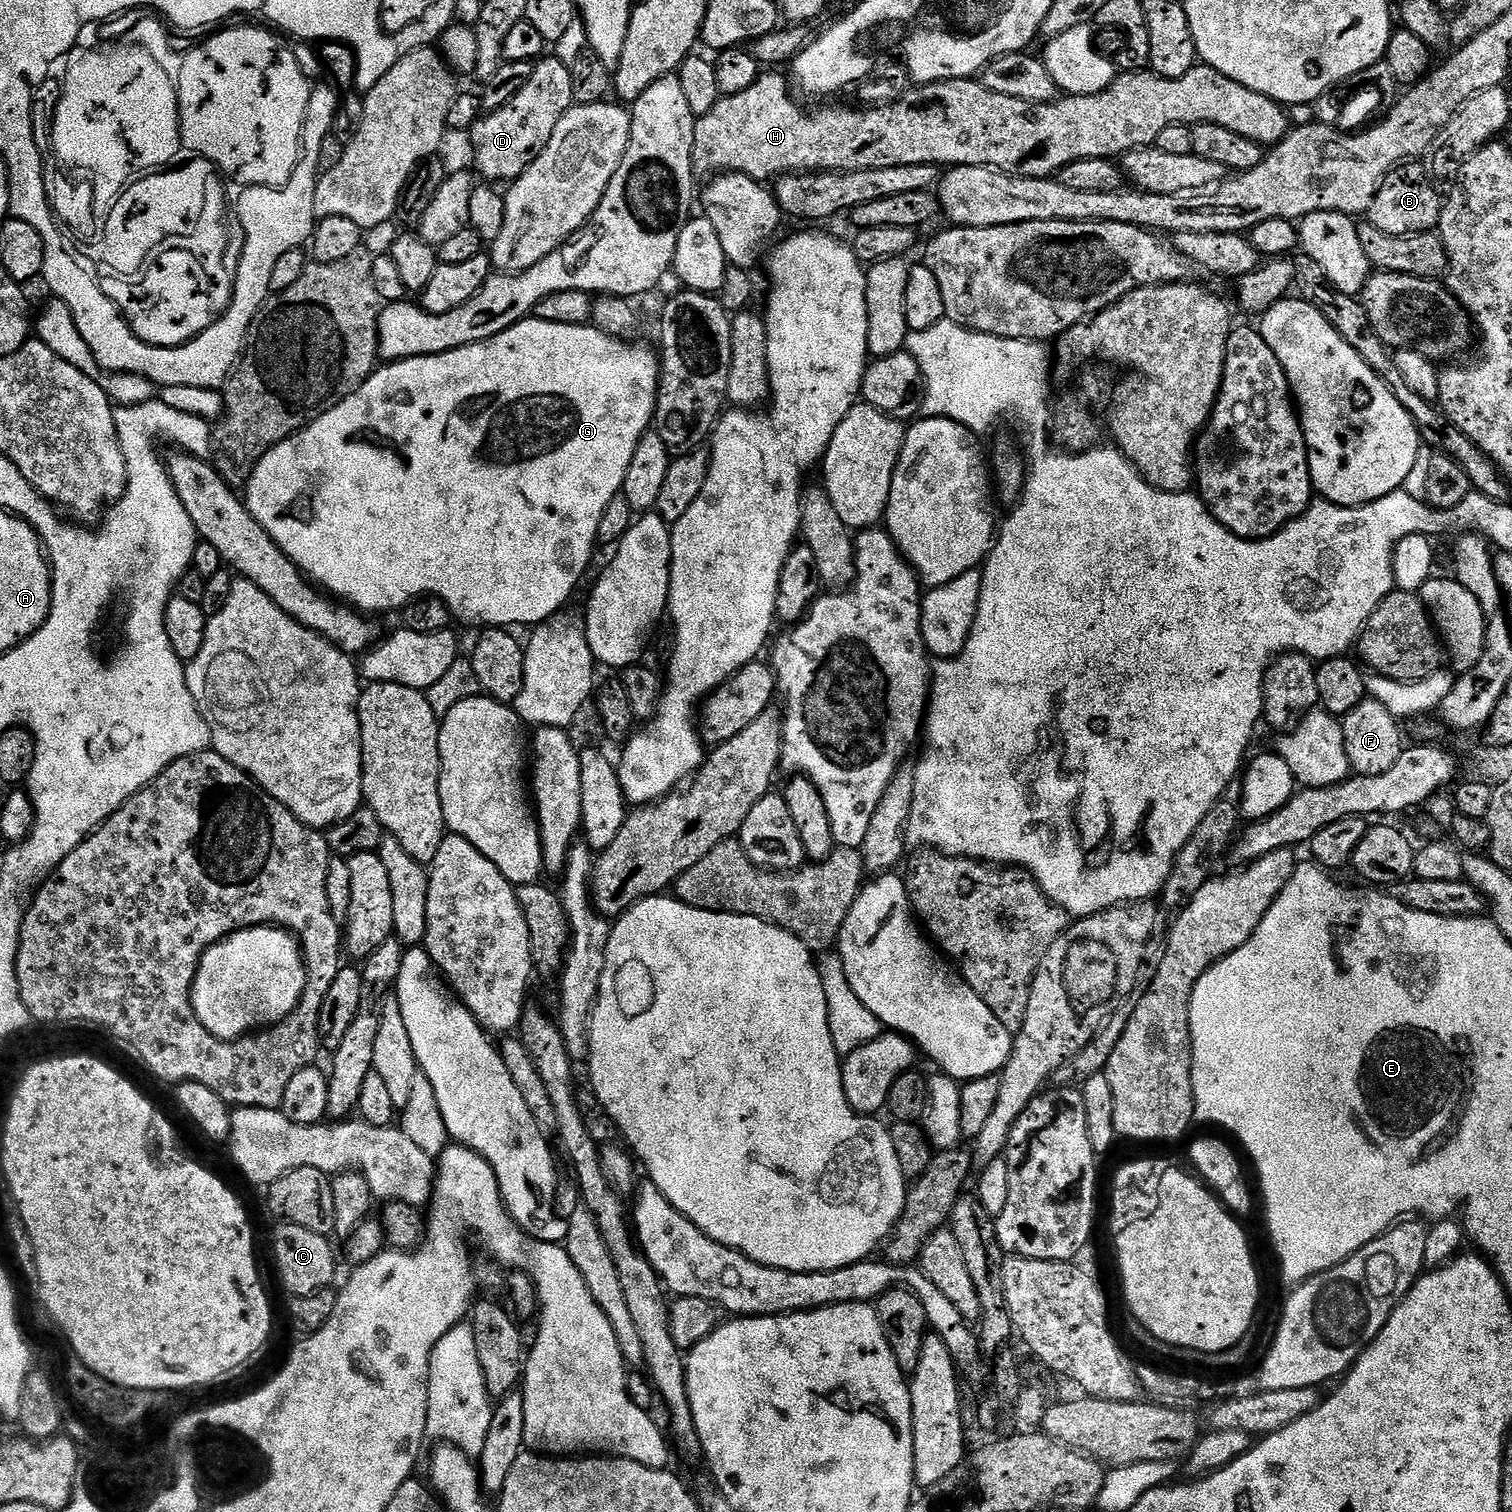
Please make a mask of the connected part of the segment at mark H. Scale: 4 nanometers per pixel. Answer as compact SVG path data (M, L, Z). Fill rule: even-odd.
M1197 66L1191 68L1186 74L1182 74L1182 78L1174 78L1173 80L1167 80L1166 78L1162 78L1161 76L1157 76L1155 72L1151 70L1124 70L1117 75L1116 79L1112 81L1112 85L1109 86L1106 90L1102 90L1098 94L1086 94L1085 96L1070 96L1067 94L1061 95L1059 98L1052 101L1051 104L1031 104L1030 102L1026 102L1022 98L1010 98L1006 94L994 94L994 90L990 90L987 88L983 82L976 78L969 78L967 80L943 80L942 82L938 82L937 84L921 84L919 86L913 87L911 90L913 92L908 92L905 94L901 100L896 100L893 104L884 104L881 108L847 108L844 104L832 104L836 102L828 102L825 108L816 108L813 112L803 112L802 109L799 108L798 105L795 104L794 101L788 97L788 84L790 88L790 80L787 75L779 76L779 71L776 70L768 70L765 71L759 78L754 82L754 86L750 86L750 90L742 90L742 94L734 94L733 96L721 96L720 100L714 106L714 110L710 110L710 114L706 114L705 116L699 117L697 119L696 125L694 126L694 150L692 151L692 170L693 173L699 174L701 177L704 175L704 178L711 177L713 174L723 174L727 171L730 172L741 172L742 174L746 174L750 178L754 178L755 180L761 182L771 181L773 178L779 178L789 172L849 172L850 170L870 170L871 168L881 168L882 166L902 166L903 164L935 164L937 166L955 166L957 164L981 164L982 166L986 166L987 168L997 168L1000 172L1008 172L1011 176L1029 176L1030 178L1038 178L1039 180L1045 178L1055 177L1058 173L1060 173L1063 168L1067 166L1070 162L1078 162L1082 158L1120 158L1123 157L1126 152L1134 152L1137 148L1147 148L1149 146L1155 145L1156 139L1158 138L1158 134L1162 134L1162 130L1166 130L1166 126L1170 126L1171 124L1186 124L1186 125L1194 125L1194 124L1217 124L1218 126L1226 126L1226 130L1234 130L1234 134L1242 134L1242 138L1250 138L1250 142L1258 142L1261 146L1275 146L1280 143L1281 140L1284 139L1285 136L1288 135L1290 131L1290 123L1288 124L1288 116L1285 109L1279 104L1276 100L1271 100L1269 96L1263 96L1262 94L1258 94L1254 90L1250 90L1246 86L1242 86L1238 82L1234 82L1234 78L1226 78L1226 74L1222 74L1218 70L1214 70L1213 68L1207 66Z

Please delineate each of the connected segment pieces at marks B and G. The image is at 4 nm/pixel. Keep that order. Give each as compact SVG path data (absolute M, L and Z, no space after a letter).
M1405 162L1395 168L1384 179L1384 185L1378 190L1370 210L1366 213L1367 223L1386 230L1386 234L1414 234L1430 232L1439 225L1442 207L1442 192L1430 179L1425 165L1420 162Z
M529 318L519 320L514 326L507 328L502 334L484 341L483 344L467 344L461 348L455 348L449 352L438 354L434 358L417 358L411 356L405 360L394 360L377 367L376 371L369 376L364 385L350 398L338 402L334 410L322 414L309 428L297 432L288 440L283 440L278 446L274 446L261 458L250 473L246 485L246 503L250 514L270 534L270 538L284 553L294 561L297 568L304 573L311 583L319 586L325 593L339 598L343 603L353 607L361 614L373 614L372 612L396 612L408 607L409 604L425 597L436 596L448 603L453 617L457 621L465 620L468 624L480 624L479 626L513 626L512 624L528 624L535 626L543 624L545 620L551 620L561 611L560 608L572 596L572 591L580 584L588 563L592 560L592 547L597 547L598 522L602 522L602 510L610 506L610 498L621 495L626 470L630 470L630 458L634 458L634 450L638 450L638 442L644 437L645 432L653 427L656 414L656 393L660 391L660 360L657 353L652 352L642 345L628 344L627 339L608 336L595 326L579 324L578 326L562 326L551 324L545 320Z

